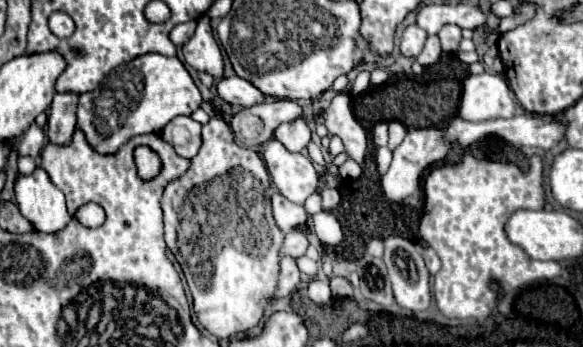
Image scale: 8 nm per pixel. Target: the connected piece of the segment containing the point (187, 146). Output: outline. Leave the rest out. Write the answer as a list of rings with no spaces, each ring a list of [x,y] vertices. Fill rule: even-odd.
[[[178,116],[166,124],[162,130],[162,138],[176,150],[182,158],[194,158],[202,144],[202,124],[194,122],[190,116]]]

